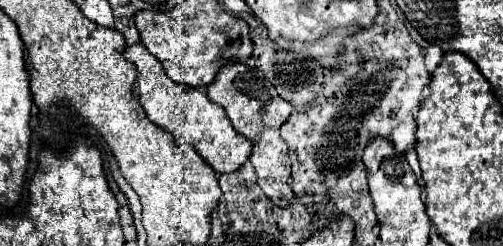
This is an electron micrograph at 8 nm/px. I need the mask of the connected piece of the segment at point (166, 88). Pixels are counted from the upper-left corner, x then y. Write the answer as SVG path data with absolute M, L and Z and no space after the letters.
M142 43L126 47L124 57L130 63L134 63L138 69L138 77L132 87L132 93L138 99L138 103L144 107L152 123L172 133L178 143L194 145L194 149L206 159L206 163L218 175L230 175L248 161L252 153L252 143L232 127L224 109L212 103L206 93L196 91L194 87L186 87L184 83L170 81L168 75L164 73L162 63Z

